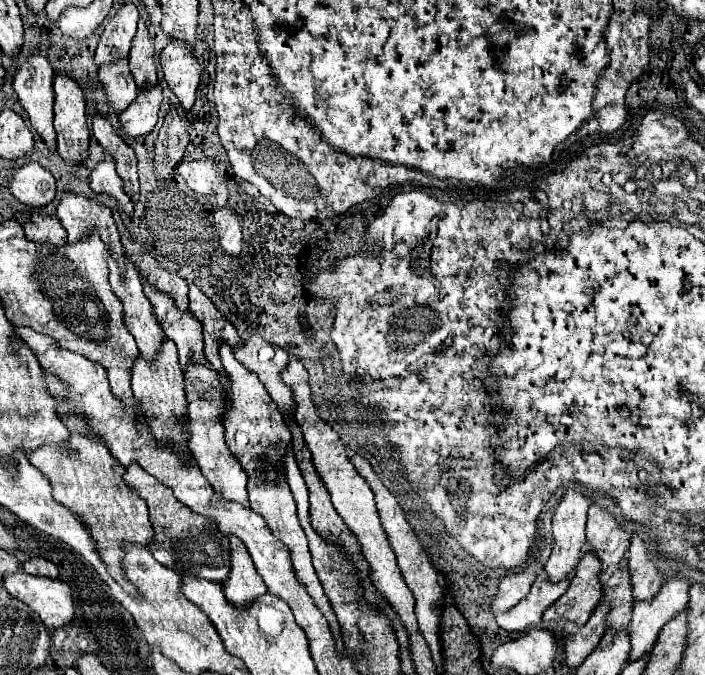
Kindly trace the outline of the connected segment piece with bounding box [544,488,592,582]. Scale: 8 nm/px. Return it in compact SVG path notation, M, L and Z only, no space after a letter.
M568 488L562 502L558 504L554 516L552 516L552 536L554 536L554 548L552 554L544 566L546 578L552 582L560 582L564 580L568 574L572 574L572 570L576 568L576 564L582 558L582 546L584 546L584 524L586 524L586 512L590 508L592 500L582 496L578 490Z

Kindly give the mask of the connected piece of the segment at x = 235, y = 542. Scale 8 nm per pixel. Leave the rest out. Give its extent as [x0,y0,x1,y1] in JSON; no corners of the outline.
[222,538,266,606]

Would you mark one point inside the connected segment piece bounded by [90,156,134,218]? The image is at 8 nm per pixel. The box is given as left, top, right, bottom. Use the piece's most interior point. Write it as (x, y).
(103, 180)

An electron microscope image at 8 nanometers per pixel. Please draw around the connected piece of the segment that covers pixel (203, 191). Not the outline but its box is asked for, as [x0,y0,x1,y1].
[178,160,228,206]

